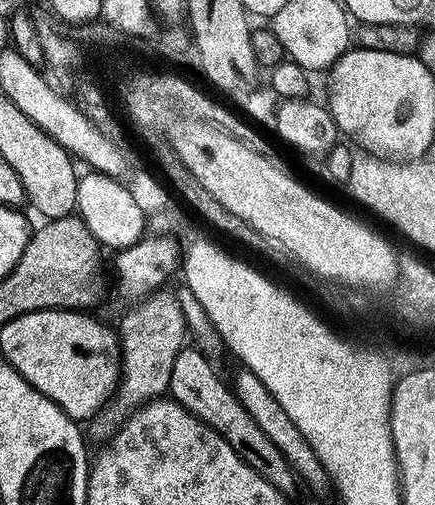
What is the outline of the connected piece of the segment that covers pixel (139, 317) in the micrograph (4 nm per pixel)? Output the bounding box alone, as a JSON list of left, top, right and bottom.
[87,290,187,441]

